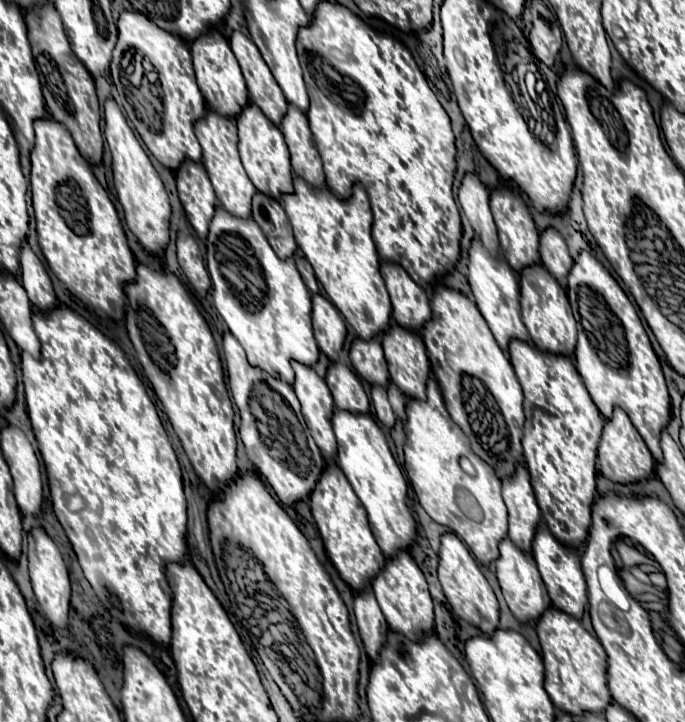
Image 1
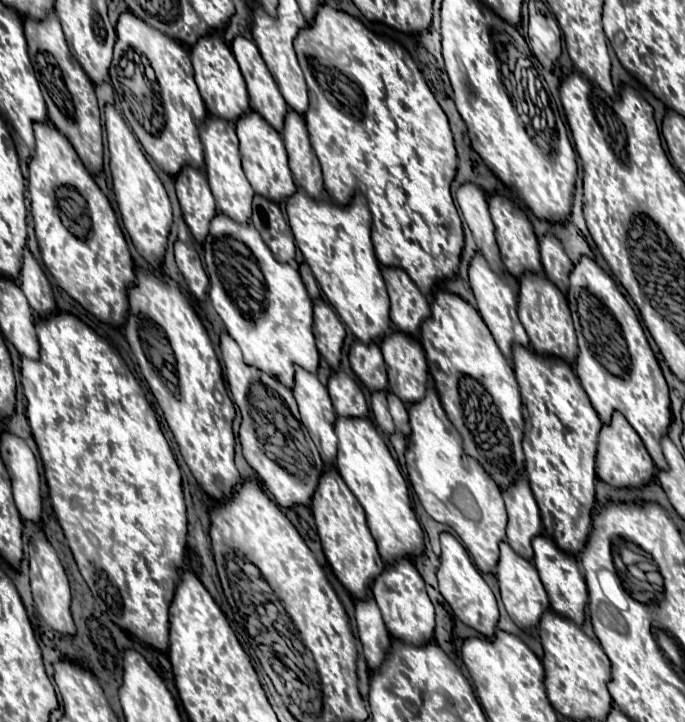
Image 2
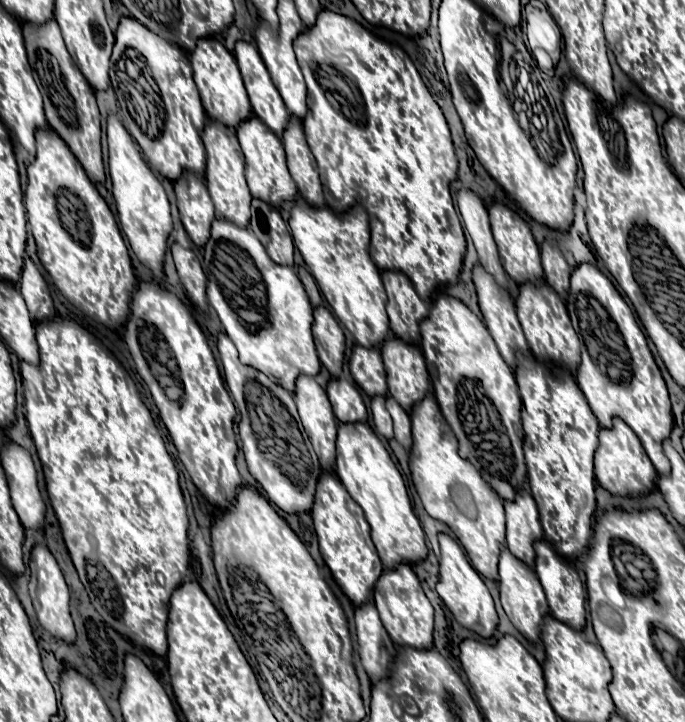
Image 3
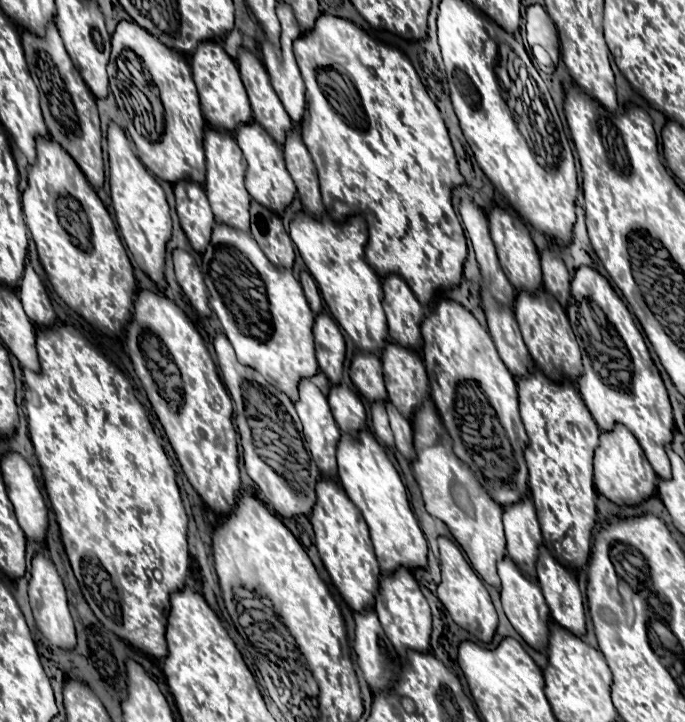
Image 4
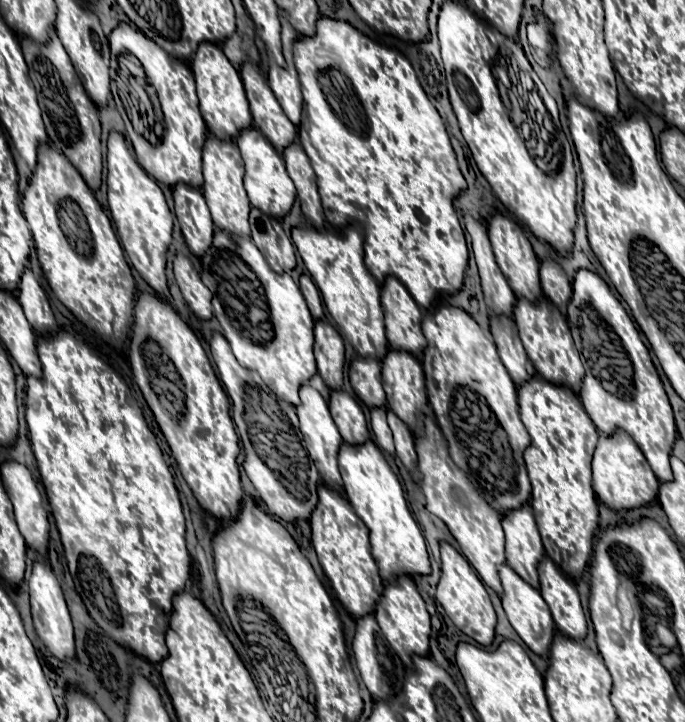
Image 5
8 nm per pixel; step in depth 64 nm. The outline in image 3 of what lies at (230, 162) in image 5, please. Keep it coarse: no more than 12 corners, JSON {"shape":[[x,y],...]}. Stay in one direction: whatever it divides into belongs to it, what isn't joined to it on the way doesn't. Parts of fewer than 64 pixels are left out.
{"shape":[[236,128],[202,130],[216,218],[246,228],[252,194]]}

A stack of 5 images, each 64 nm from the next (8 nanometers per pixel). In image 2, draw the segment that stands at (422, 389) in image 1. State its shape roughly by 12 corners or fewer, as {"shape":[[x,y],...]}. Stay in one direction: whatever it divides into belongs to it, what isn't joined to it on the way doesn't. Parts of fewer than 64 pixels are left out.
{"shape":[[402,332],[382,340],[388,388],[402,402],[426,396],[420,342]]}

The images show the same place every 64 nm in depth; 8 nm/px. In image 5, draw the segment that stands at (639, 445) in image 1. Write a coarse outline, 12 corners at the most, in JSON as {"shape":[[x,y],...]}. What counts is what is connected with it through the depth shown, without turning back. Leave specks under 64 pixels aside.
{"shape":[[624,430],[600,436],[592,486],[614,510],[640,508],[660,482]]}

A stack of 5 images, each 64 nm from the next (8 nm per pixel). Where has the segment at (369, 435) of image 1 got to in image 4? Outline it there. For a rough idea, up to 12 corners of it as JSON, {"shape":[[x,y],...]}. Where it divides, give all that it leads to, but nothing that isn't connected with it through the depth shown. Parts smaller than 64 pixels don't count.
{"shape":[[342,434],[338,476],[382,572],[426,568],[406,486],[374,434]]}

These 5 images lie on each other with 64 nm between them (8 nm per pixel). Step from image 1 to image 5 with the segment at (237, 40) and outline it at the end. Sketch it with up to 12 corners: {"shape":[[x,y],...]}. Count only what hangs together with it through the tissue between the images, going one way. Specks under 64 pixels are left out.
{"shape":[[242,64],[254,128],[282,152],[296,126],[264,76]]}

